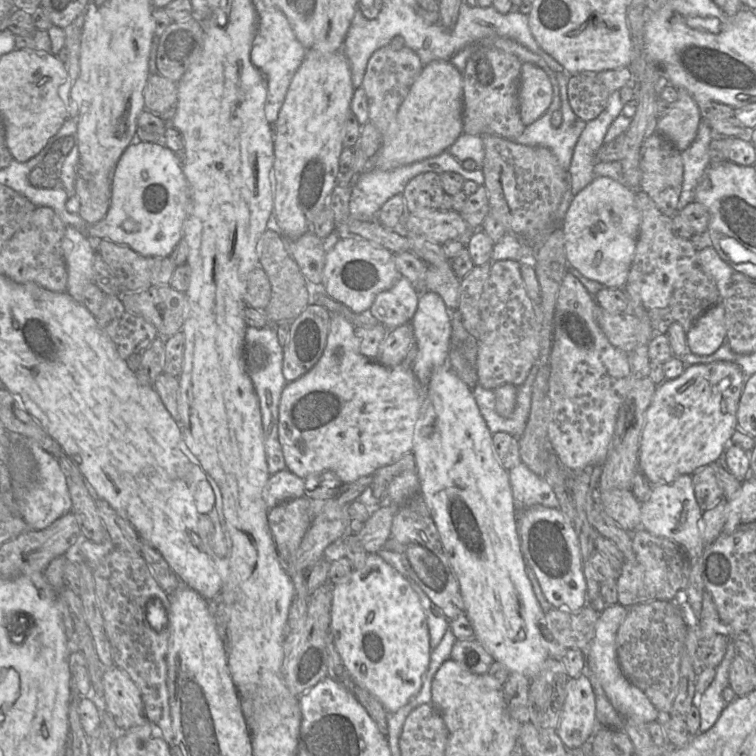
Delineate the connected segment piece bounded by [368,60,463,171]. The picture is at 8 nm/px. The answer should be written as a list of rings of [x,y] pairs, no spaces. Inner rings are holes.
[[[434,60],[423,66],[400,104],[388,134],[375,157],[368,158],[368,169],[391,170],[436,156],[463,133],[462,74],[450,60]]]

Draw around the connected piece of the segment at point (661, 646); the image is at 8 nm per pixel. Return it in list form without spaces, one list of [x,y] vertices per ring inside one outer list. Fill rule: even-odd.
[[[652,600],[628,608],[628,614],[616,635],[616,651],[620,668],[626,679],[643,691],[658,711],[670,711],[678,694],[680,661],[686,649],[689,627],[685,616],[675,601]]]

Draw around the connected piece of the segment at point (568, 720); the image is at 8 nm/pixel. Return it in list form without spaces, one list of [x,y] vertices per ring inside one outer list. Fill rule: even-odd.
[[[586,675],[570,678],[566,699],[555,729],[567,749],[586,745],[597,727],[595,694]]]

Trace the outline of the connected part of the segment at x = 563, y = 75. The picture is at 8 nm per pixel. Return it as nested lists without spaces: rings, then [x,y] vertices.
[[[566,71],[556,72],[556,79],[560,90],[562,123],[553,127],[549,112],[554,103],[554,88],[552,101],[546,112],[534,123],[525,126],[522,134],[511,141],[528,146],[542,146],[552,151],[564,170],[569,169],[575,145],[586,126],[586,122],[579,118],[572,110],[568,95],[567,83],[571,75]]]

